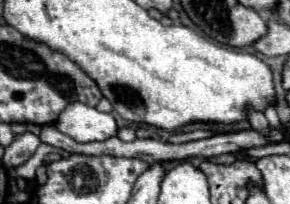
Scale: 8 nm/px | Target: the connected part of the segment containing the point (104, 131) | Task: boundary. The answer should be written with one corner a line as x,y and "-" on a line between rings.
80,101
66,105
64,113
60,113
54,127
64,135
76,139
78,143
104,141
116,135
116,129
118,129
110,113
102,113
96,107
84,105

